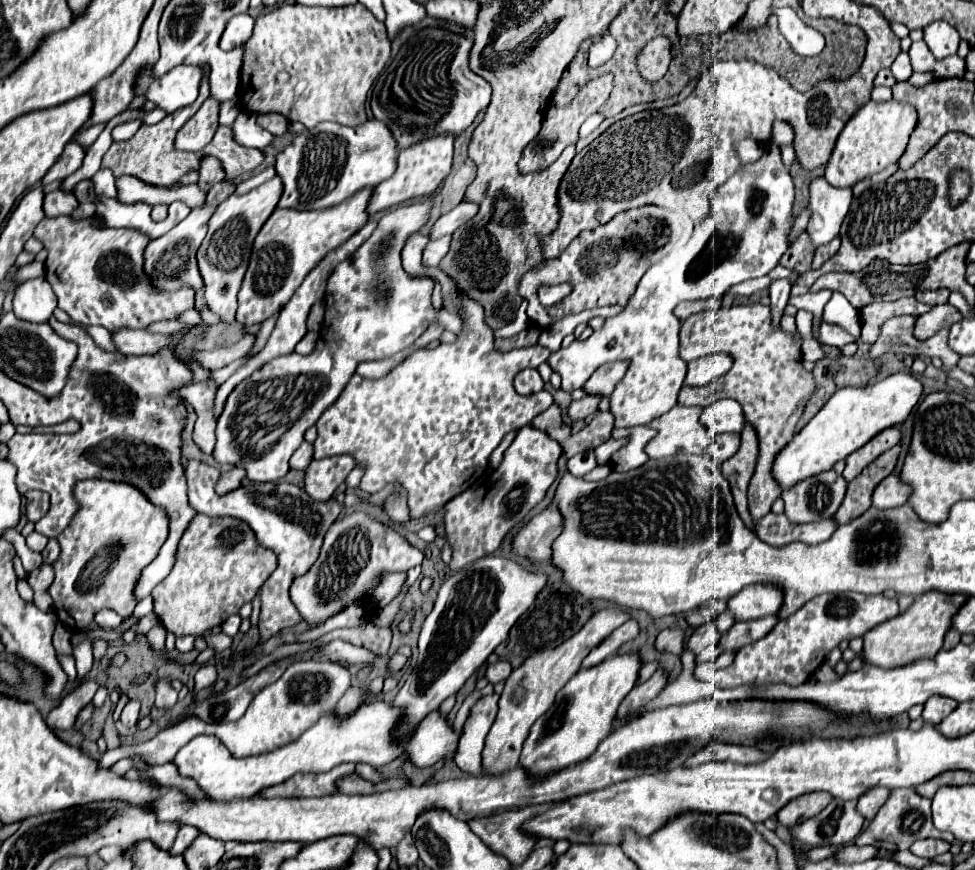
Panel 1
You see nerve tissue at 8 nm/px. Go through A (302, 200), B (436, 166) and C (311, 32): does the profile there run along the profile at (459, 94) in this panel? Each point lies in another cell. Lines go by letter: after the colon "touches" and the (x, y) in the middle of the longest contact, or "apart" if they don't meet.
A: touches (389, 129)
B: touches (427, 138)
C: touches (379, 74)

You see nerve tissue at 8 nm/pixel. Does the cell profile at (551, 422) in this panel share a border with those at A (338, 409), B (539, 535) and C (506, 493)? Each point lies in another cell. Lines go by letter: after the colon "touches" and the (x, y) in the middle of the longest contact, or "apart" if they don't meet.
A: touches (540, 413)
B: apart
C: touches (546, 433)

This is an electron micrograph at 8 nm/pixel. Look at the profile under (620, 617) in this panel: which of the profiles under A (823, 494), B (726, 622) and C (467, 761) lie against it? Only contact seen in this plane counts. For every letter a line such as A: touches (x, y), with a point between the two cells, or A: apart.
A: apart
B: apart
C: touches (487, 734)

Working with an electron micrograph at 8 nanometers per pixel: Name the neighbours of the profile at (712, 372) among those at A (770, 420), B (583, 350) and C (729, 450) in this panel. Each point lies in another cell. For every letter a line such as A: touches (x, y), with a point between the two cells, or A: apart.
A: touches (716, 377)
B: touches (684, 375)
C: apart

